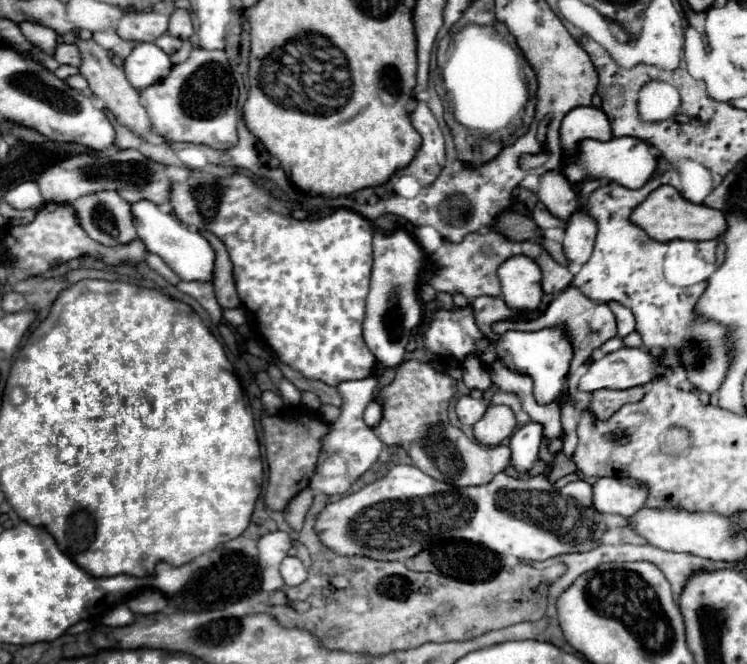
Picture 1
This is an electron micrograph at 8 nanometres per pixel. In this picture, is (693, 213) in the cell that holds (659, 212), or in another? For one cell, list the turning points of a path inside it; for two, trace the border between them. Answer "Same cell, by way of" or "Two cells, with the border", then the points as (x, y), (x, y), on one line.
Same cell, by way of (676, 208)

